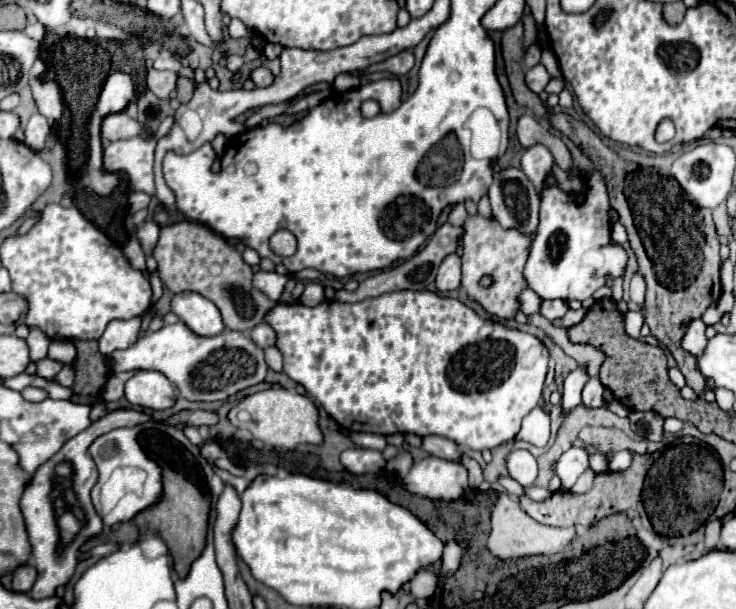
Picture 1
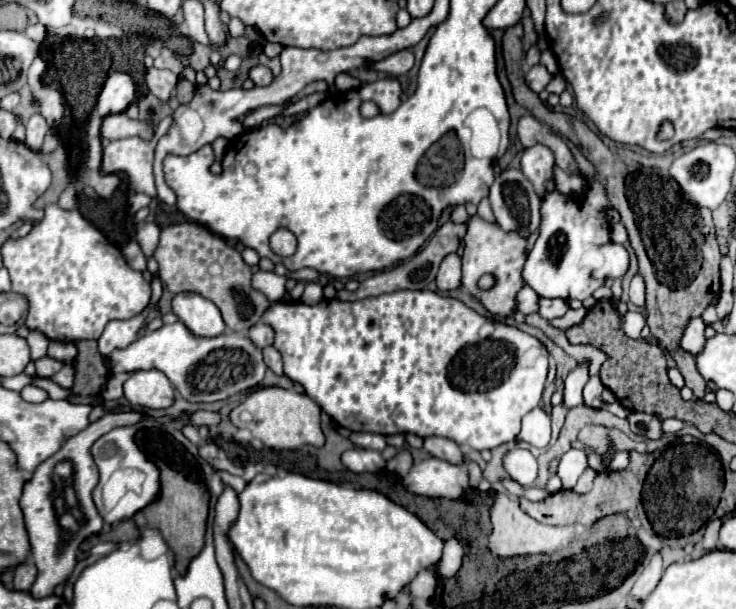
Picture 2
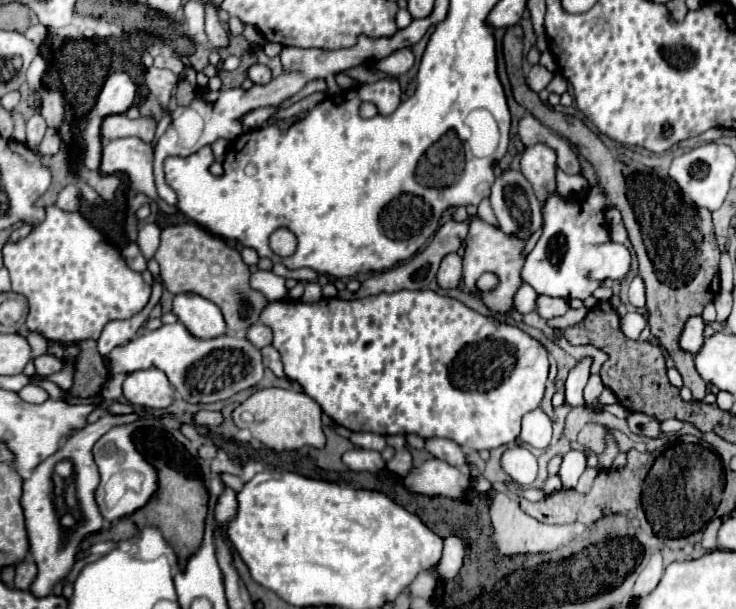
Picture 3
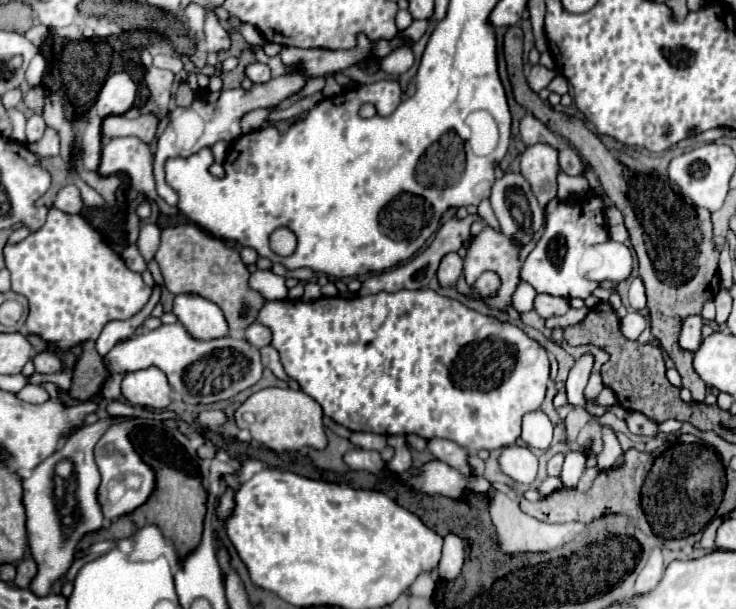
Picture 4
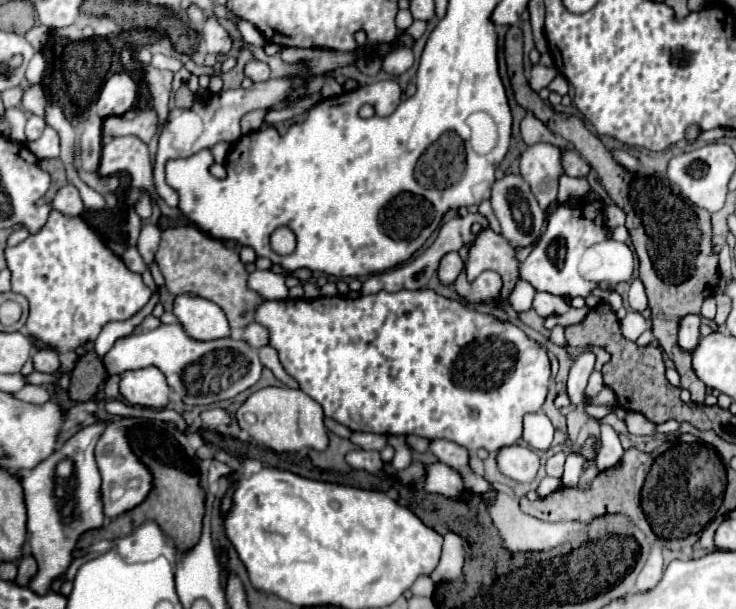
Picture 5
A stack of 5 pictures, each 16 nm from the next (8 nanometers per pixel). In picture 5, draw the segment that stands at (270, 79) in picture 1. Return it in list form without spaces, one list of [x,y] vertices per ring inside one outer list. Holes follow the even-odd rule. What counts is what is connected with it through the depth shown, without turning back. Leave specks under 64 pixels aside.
[[[254,60],[254,62],[248,62],[248,64],[246,64],[244,74],[246,74],[252,82],[266,82],[266,80],[270,78],[270,68],[268,68],[268,64]]]

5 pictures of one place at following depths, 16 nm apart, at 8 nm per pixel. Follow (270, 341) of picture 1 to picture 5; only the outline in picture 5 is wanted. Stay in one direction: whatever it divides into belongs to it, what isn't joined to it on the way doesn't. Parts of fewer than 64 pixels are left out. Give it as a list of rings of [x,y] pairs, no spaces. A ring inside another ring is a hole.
[[[252,322],[252,324],[248,324],[248,328],[244,328],[242,340],[246,340],[252,348],[262,348],[270,342],[270,332],[262,324]]]

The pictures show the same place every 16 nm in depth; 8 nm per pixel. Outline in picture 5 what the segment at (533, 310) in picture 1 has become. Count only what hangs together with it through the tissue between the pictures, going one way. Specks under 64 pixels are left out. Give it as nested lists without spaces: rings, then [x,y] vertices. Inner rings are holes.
[[[518,280],[512,296],[510,296],[510,306],[516,310],[516,312],[526,312],[532,308],[532,300],[534,300],[534,294],[536,290],[524,282],[524,280]]]

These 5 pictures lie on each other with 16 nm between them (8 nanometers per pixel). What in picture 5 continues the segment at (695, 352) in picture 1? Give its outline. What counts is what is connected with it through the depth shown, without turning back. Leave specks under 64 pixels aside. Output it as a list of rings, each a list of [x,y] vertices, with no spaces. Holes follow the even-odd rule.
[[[686,316],[680,322],[680,332],[678,332],[678,344],[684,350],[696,350],[700,342],[700,316]]]

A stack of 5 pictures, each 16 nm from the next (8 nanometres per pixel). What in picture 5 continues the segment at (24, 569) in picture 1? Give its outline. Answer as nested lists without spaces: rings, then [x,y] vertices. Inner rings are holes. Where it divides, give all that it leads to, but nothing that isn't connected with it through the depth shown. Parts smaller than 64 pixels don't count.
[[[24,556],[20,562],[18,562],[18,576],[16,576],[16,584],[18,586],[28,586],[30,580],[36,576],[38,568],[36,568],[36,560],[32,556]]]

